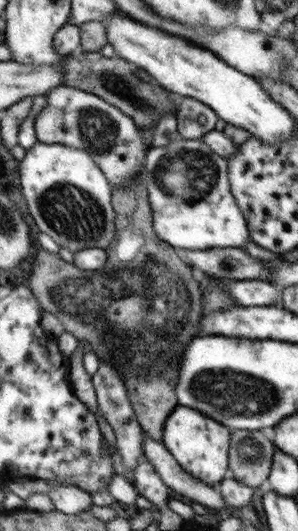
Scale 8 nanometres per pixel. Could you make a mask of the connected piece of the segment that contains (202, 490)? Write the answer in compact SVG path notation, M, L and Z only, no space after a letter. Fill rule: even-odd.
M145 436L143 446L143 456L153 464L156 474L161 476L168 488L207 508L226 507L218 486L208 486L188 474L164 447L163 442L156 442L150 436Z

